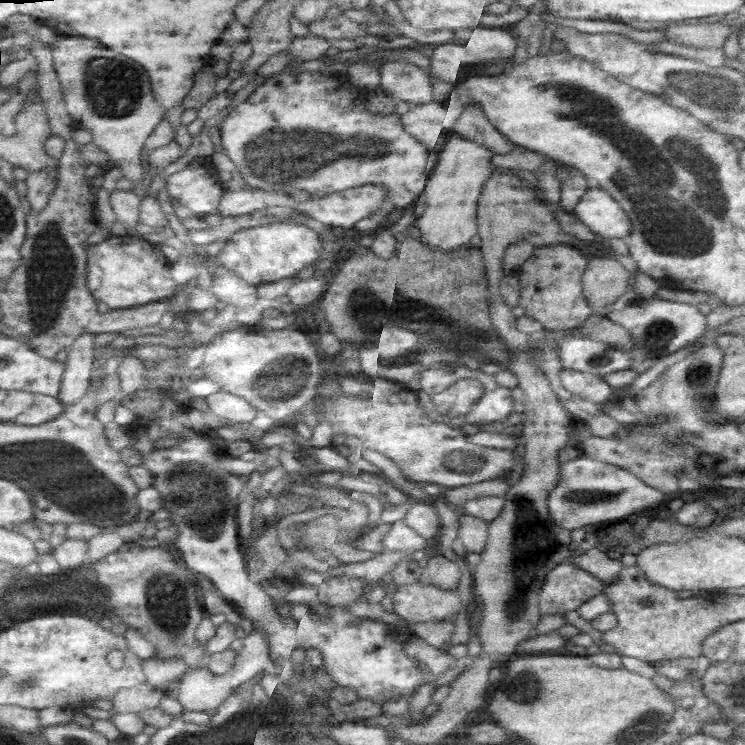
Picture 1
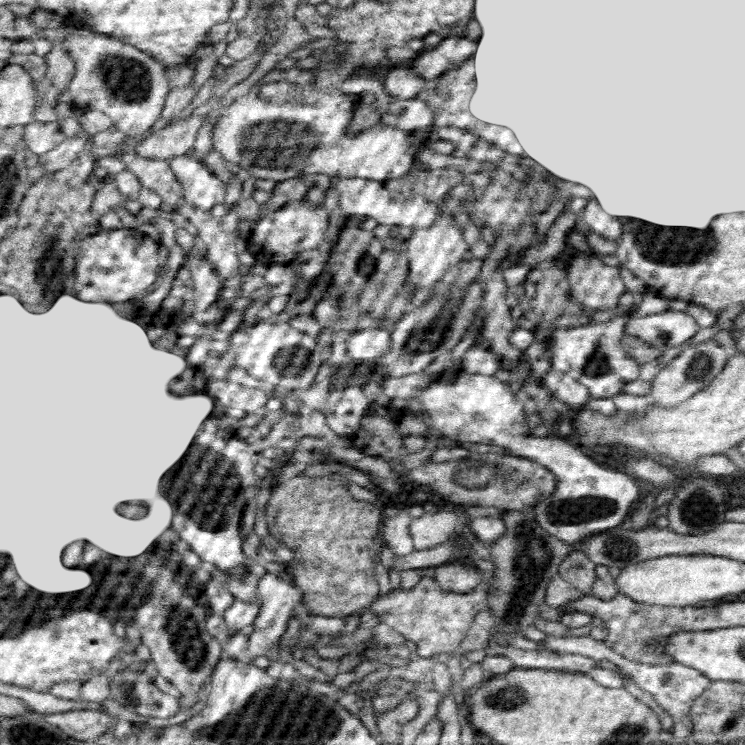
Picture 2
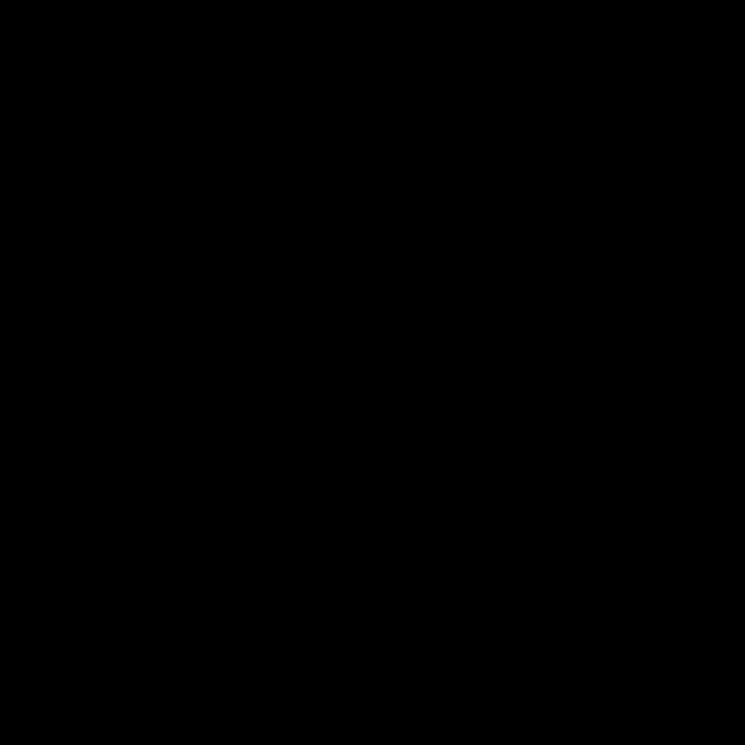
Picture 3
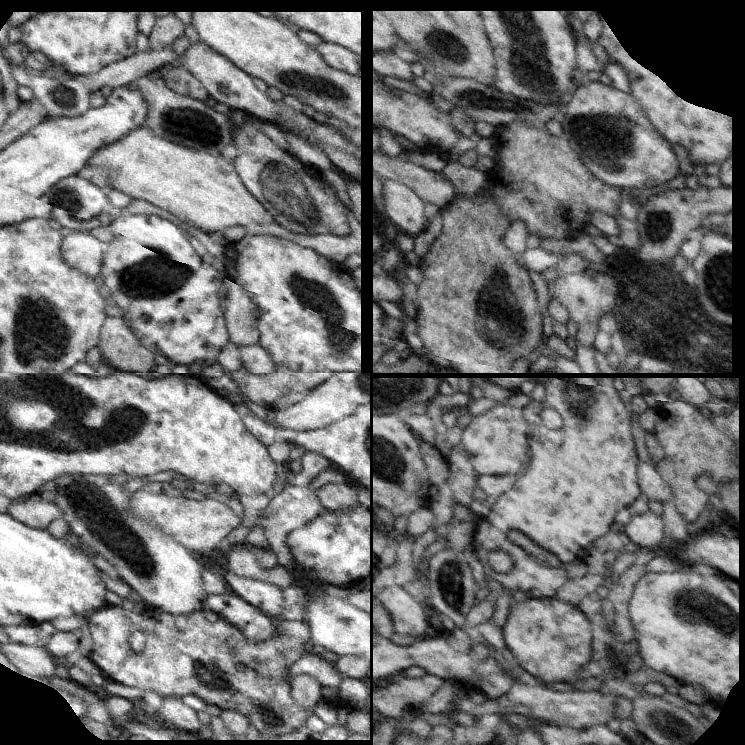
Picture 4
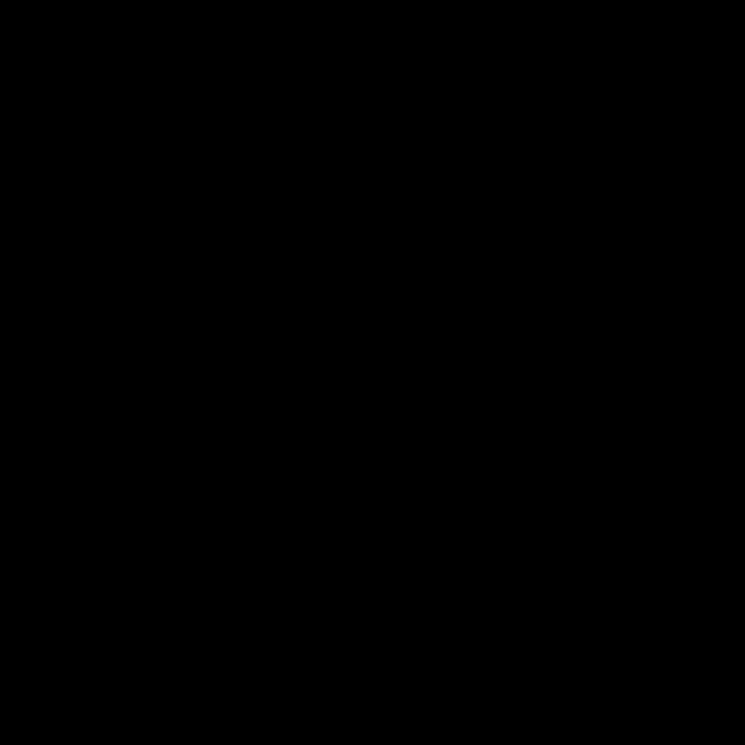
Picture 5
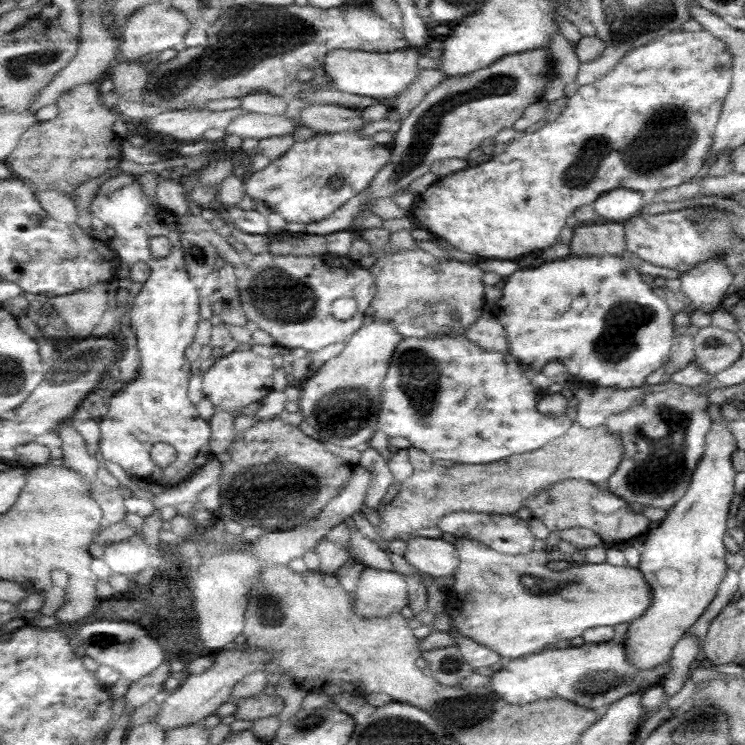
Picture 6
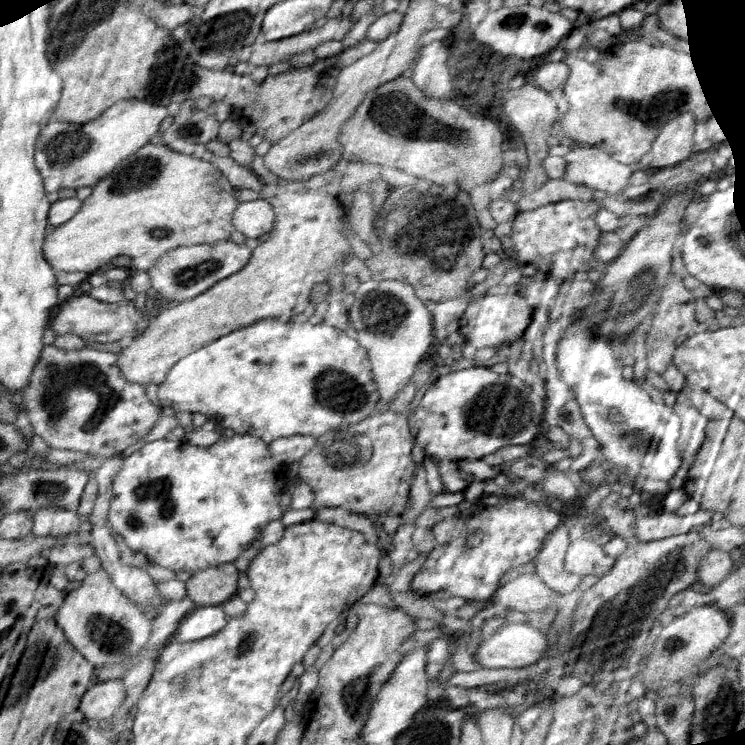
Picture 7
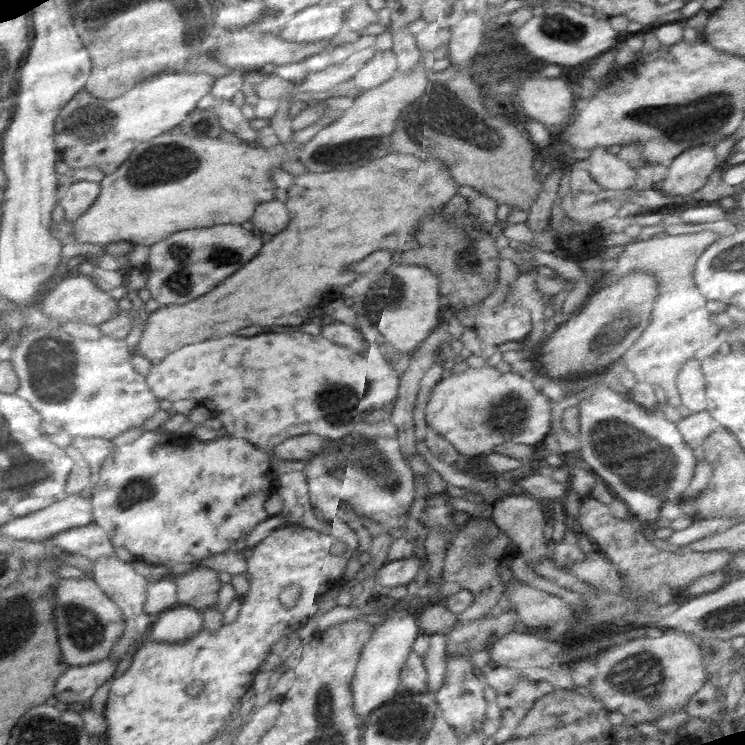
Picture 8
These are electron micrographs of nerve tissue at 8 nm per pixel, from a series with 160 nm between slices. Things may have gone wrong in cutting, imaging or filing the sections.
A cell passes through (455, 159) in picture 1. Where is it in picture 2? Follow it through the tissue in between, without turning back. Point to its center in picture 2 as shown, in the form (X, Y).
(432, 252)

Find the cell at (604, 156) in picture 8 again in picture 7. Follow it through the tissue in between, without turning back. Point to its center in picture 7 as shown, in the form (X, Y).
(597, 171)

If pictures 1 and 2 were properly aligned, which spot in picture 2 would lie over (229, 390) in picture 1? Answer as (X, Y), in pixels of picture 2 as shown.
(232, 380)

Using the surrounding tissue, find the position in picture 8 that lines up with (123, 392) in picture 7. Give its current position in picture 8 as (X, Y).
(120, 379)

